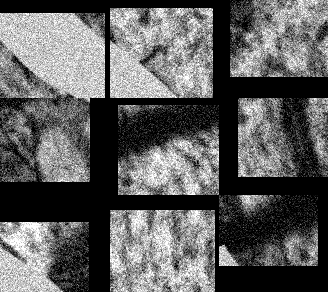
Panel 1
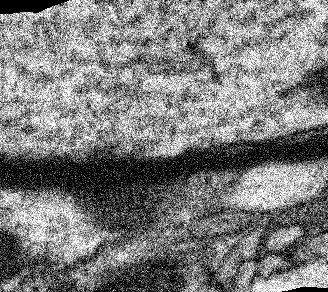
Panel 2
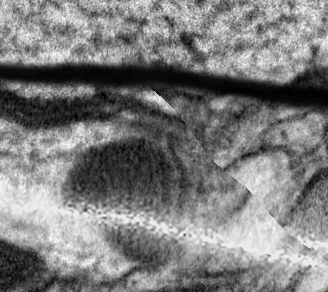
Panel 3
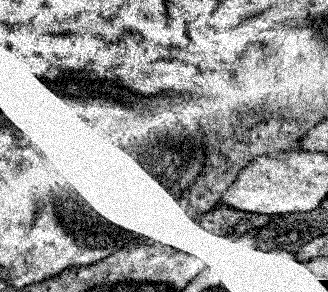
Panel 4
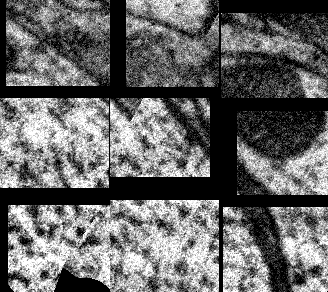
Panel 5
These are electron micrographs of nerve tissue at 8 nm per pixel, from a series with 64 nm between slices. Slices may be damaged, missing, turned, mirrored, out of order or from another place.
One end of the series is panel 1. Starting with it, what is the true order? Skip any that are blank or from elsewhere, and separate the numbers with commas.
1, 4, 2, 3, 5

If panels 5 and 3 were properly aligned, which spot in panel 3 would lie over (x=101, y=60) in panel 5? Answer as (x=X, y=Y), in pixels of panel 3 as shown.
(x=212, y=117)

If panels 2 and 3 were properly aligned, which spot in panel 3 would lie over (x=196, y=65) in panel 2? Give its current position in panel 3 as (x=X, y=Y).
(x=187, y=60)

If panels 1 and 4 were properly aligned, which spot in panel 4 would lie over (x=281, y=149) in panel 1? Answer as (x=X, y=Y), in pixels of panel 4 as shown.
(x=0, y=136)

